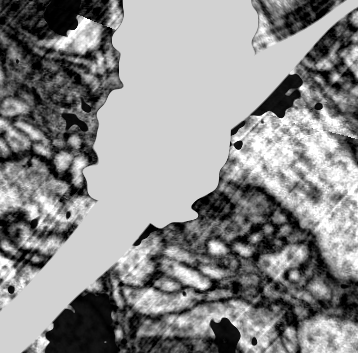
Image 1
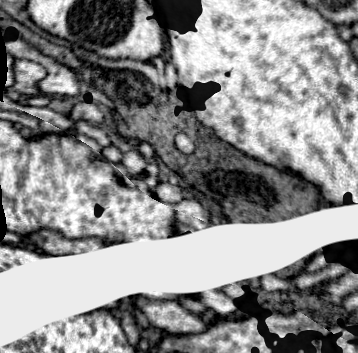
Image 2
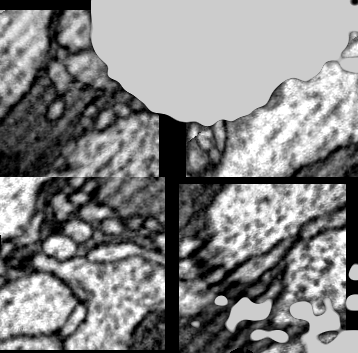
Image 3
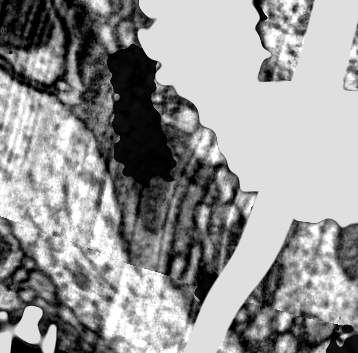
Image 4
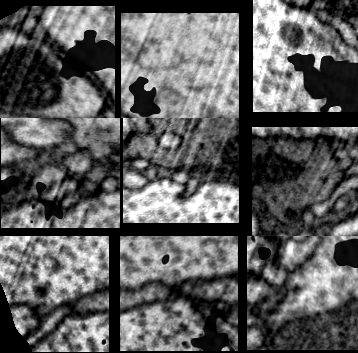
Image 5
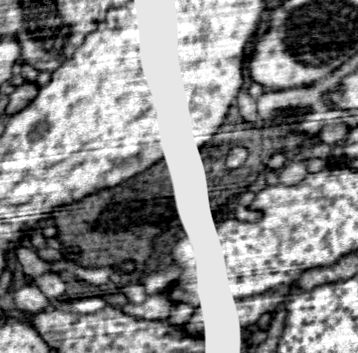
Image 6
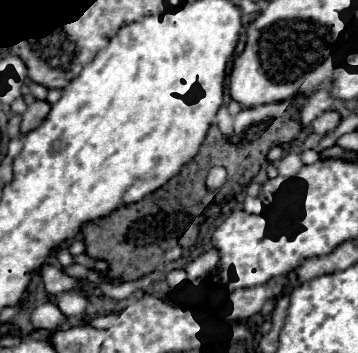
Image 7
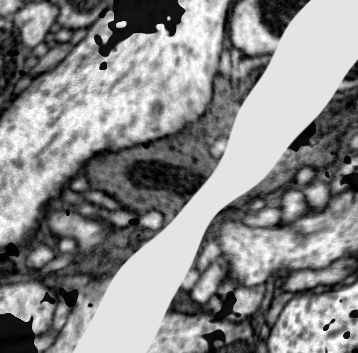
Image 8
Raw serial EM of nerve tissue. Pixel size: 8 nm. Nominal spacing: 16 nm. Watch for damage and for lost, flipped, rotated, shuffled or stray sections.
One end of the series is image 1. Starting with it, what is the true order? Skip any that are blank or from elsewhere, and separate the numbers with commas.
1, 8, 2, 4, 7, 6, 5, 3

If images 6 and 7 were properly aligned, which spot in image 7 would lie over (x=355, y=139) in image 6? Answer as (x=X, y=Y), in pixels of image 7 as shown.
(x=346, y=129)

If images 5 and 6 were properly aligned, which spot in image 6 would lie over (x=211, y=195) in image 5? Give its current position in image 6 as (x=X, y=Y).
(x=231, y=232)

